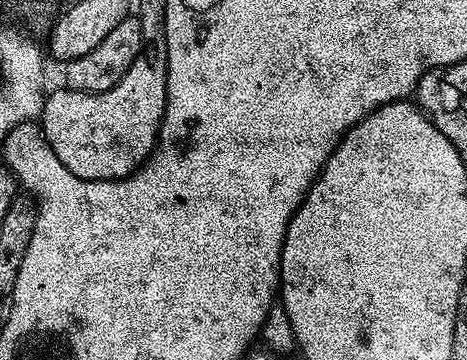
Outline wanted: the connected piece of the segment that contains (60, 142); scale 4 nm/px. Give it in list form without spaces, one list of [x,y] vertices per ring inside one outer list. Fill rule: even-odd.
[[[139,53],[137,59],[133,59],[133,67],[129,67],[129,71],[125,71],[125,75],[121,75],[121,79],[113,87],[109,87],[109,91],[101,91],[100,93],[86,93],[85,91],[77,91],[60,87],[56,93],[48,92],[43,103],[43,112],[41,114],[41,128],[43,130],[43,140],[51,149],[52,156],[60,161],[65,168],[73,171],[73,175],[77,175],[86,181],[116,181],[122,177],[128,177],[130,173],[135,172],[148,157],[155,151],[155,146],[159,139],[159,128],[163,122],[165,115],[165,103],[167,102],[167,75],[159,75],[159,53]]]

